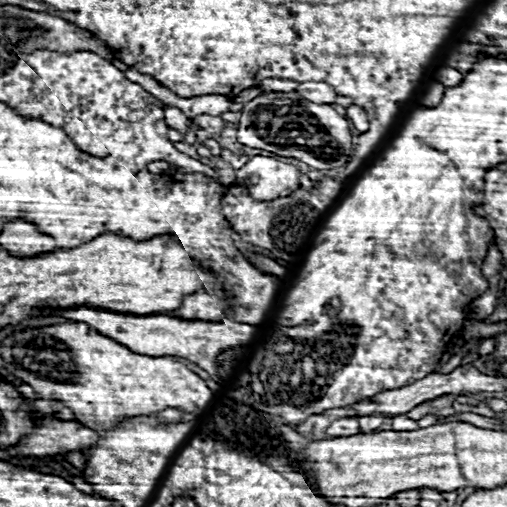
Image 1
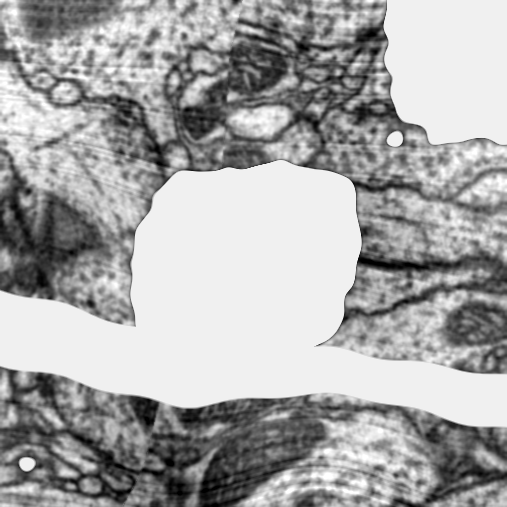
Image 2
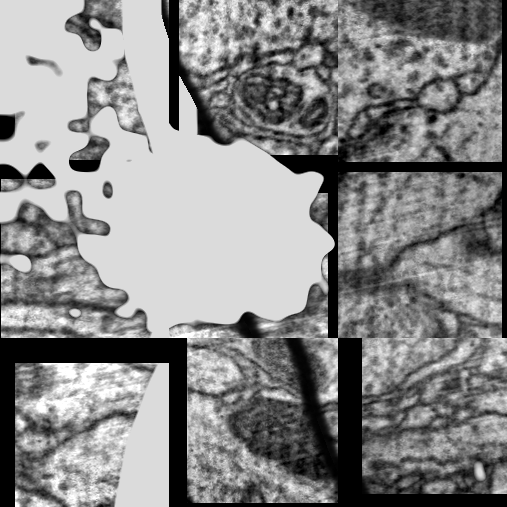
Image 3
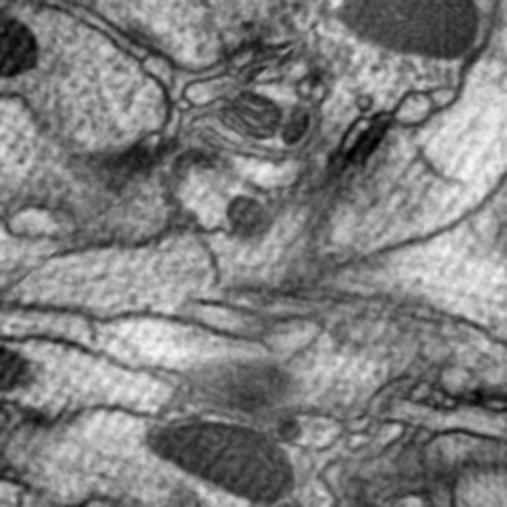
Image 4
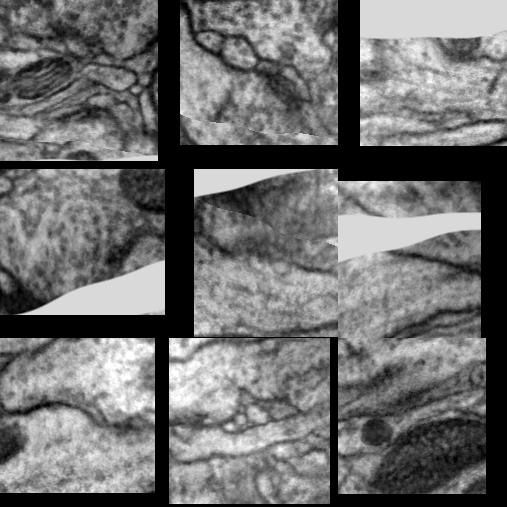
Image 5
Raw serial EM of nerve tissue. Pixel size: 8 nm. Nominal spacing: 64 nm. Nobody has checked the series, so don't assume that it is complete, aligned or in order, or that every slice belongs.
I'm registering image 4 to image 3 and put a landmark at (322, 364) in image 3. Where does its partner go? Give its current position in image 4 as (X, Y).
(298, 373)

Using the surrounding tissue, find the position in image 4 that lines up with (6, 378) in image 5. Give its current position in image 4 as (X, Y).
(154, 387)

